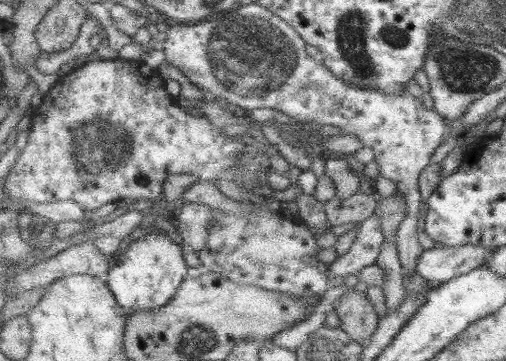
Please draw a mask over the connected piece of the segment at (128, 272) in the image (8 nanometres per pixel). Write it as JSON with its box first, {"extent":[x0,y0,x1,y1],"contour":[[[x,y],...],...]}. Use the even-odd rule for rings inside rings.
{"extent":[108,230,187,314],"contour":[[[147,230],[148,234],[142,239],[133,241],[123,251],[117,259],[113,260],[110,271],[108,272],[108,285],[110,290],[115,294],[115,298],[119,305],[123,306],[129,314],[133,312],[143,312],[145,310],[159,310],[167,304],[171,304],[171,300],[175,298],[175,294],[182,287],[182,283],[187,276],[187,263],[183,259],[183,251],[181,245],[173,243],[165,233],[161,230]]]}

